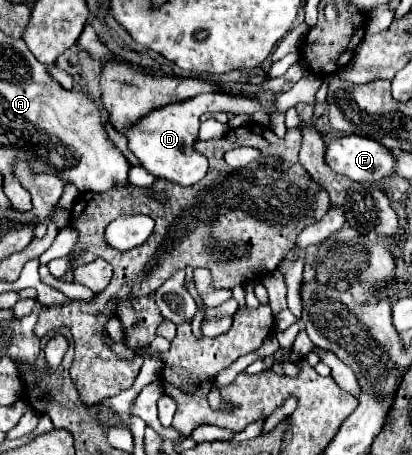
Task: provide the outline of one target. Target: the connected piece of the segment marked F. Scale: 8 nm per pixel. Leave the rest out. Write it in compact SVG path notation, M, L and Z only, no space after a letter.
M342 136L328 142L326 162L354 182L380 182L396 172L396 156L390 148L364 136Z

